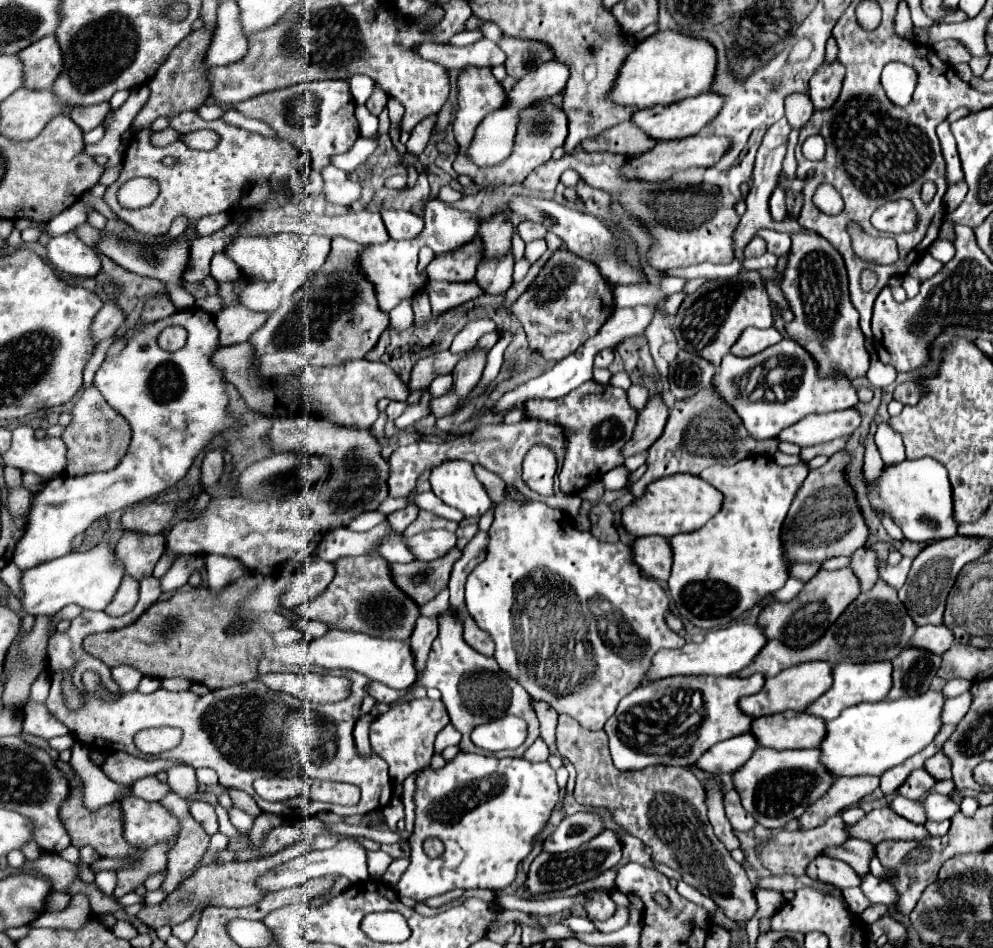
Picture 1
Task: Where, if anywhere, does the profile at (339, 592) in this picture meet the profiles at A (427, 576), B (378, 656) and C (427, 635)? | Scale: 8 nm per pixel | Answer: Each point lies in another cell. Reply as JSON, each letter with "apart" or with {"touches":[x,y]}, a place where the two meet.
{"A":{"touches":[400,589]},"B":{"touches":[369,634]},"C":{"touches":[414,626]}}

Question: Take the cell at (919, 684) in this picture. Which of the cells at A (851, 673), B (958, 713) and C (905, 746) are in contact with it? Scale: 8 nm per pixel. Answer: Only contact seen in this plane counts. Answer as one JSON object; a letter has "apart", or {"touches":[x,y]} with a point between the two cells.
{"A":{"touches":[892,679]},"B":"apart","C":{"touches":[908,695]}}

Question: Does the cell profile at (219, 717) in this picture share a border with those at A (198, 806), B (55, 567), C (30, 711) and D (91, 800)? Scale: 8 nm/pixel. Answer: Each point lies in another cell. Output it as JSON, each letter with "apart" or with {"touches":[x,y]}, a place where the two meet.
{"A":"apart","B":{"touches":[94,609]},"C":{"touches":[57,718]},"D":{"touches":[83,744]}}

